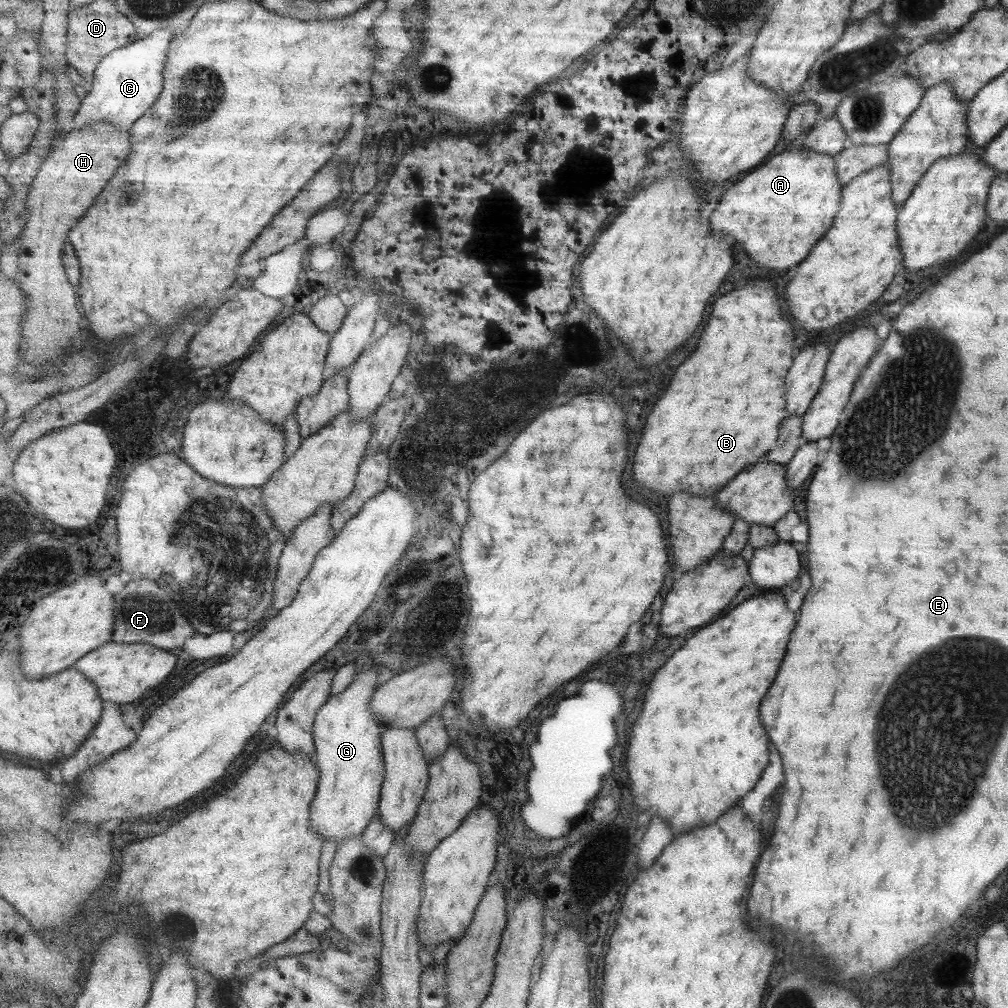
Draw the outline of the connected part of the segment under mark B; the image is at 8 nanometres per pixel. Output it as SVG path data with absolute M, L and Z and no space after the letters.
M765 278L751 280L743 288L713 300L697 348L677 368L675 378L654 405L655 410L653 406L651 416L646 417L632 465L639 484L655 490L663 498L669 498L679 490L713 496L747 465L766 461L765 454L776 446L779 422L785 418L783 378L793 360L793 326L777 304L775 286Z

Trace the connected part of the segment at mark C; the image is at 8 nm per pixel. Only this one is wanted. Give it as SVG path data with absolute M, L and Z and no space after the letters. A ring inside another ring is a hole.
M165 27L154 30L145 38L129 43L108 54L97 67L94 86L82 99L80 111L75 116L77 129L94 122L113 123L122 129L132 126L145 116L153 104L160 100L165 86L165 64L169 48L181 30Z

